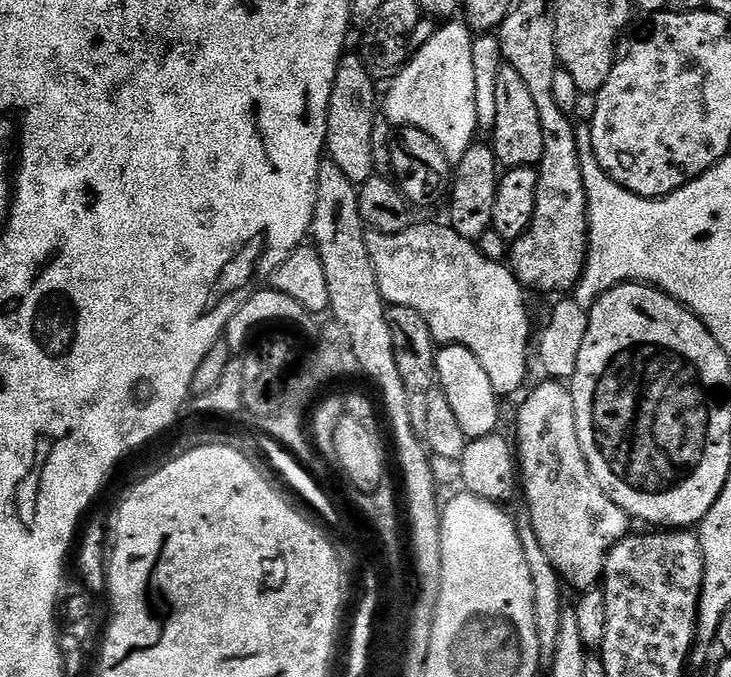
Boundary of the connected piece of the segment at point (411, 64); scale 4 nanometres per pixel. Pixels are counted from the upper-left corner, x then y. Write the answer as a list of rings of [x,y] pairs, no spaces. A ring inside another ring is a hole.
[[[448,22],[437,27],[430,42],[411,53],[408,63],[391,77],[387,85],[388,97],[382,100],[383,115],[388,117],[393,126],[417,128],[430,134],[452,166],[462,162],[462,154],[470,150],[480,128],[478,106],[474,98],[471,53],[474,33],[467,23],[454,23]]]

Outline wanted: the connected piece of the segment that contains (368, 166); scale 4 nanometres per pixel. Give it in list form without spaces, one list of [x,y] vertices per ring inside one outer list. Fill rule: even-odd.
[[[345,54],[340,57],[340,65],[334,78],[334,86],[330,94],[330,110],[328,111],[328,142],[326,145],[327,155],[350,178],[350,182],[357,186],[364,184],[370,177],[377,175],[373,159],[373,136],[374,120],[378,115],[378,96],[376,100],[377,81],[372,79],[368,68],[364,65],[363,59],[359,55],[351,56]]]

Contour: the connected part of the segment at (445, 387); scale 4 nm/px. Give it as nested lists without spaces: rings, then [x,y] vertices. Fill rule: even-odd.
[[[460,344],[443,345],[436,353],[436,379],[439,391],[448,399],[459,424],[462,425],[462,434],[466,434],[469,440],[488,436],[501,427],[501,401],[490,382],[490,374],[482,370],[482,362],[478,362],[473,352]]]

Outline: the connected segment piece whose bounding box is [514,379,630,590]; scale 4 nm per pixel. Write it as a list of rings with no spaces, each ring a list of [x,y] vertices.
[[[545,379],[524,400],[520,413],[516,416],[516,436],[514,444],[518,449],[518,476],[522,481],[522,500],[528,503],[527,519],[532,521],[538,542],[546,550],[546,558],[560,573],[579,590],[592,590],[601,583],[606,566],[608,551],[619,540],[629,535],[630,517],[604,493],[602,486],[594,478],[582,454],[582,442],[578,442],[578,422],[574,414],[574,398],[571,387],[559,380]]]

